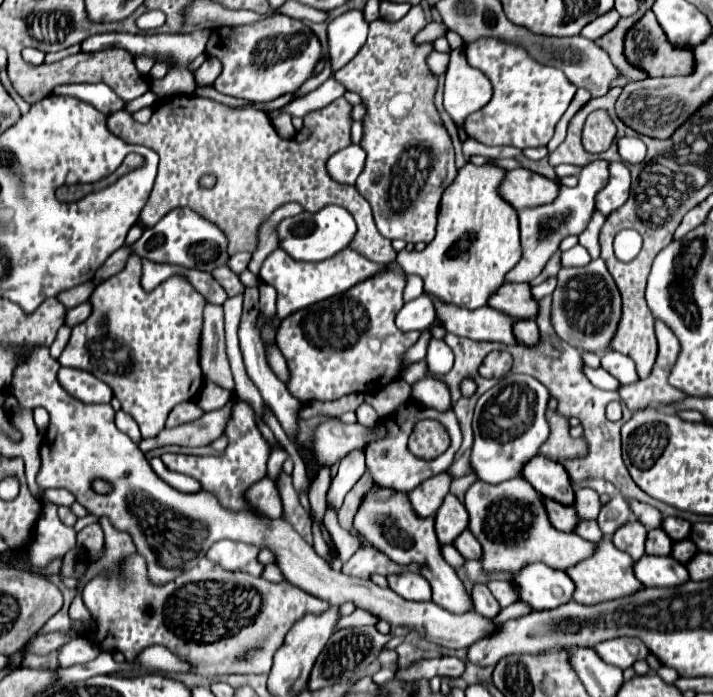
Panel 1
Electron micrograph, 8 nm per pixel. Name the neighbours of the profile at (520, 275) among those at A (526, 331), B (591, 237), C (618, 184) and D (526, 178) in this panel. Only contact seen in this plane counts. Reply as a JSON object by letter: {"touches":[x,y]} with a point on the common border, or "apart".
{"A":"apart","B":{"touches":[588,223]},"C":{"touches":[604,187]},"D":{"touches":[544,203]}}

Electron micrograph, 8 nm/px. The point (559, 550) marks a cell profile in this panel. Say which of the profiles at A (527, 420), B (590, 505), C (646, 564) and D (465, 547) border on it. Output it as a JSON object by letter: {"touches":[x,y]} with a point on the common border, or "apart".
{"A":{"touches":[499,482]},"B":"apart","C":"apart","D":{"touches":[477,541]}}

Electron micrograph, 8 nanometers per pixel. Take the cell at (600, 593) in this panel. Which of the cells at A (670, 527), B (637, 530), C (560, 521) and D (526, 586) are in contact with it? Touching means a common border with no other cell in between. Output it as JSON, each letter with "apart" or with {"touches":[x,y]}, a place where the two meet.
{"A":"apart","B":{"touches":[623,551]},"C":"apart","D":{"touches":[573,583]}}

